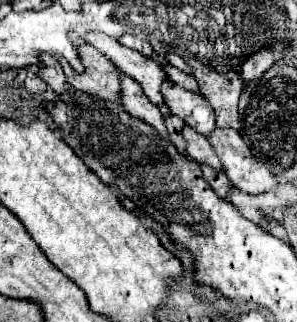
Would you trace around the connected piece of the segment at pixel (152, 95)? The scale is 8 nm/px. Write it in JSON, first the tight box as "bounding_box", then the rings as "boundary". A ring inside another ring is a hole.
{"bounding_box":[84,32,166,104],"boundary":[[[90,32],[84,40],[98,48],[108,60],[112,60],[118,70],[126,72],[126,76],[136,80],[142,86],[144,94],[150,98],[150,102],[154,104],[164,102],[160,96],[160,84],[166,80],[166,74],[152,58],[146,58],[140,52],[122,46],[118,40],[102,32]]]}

